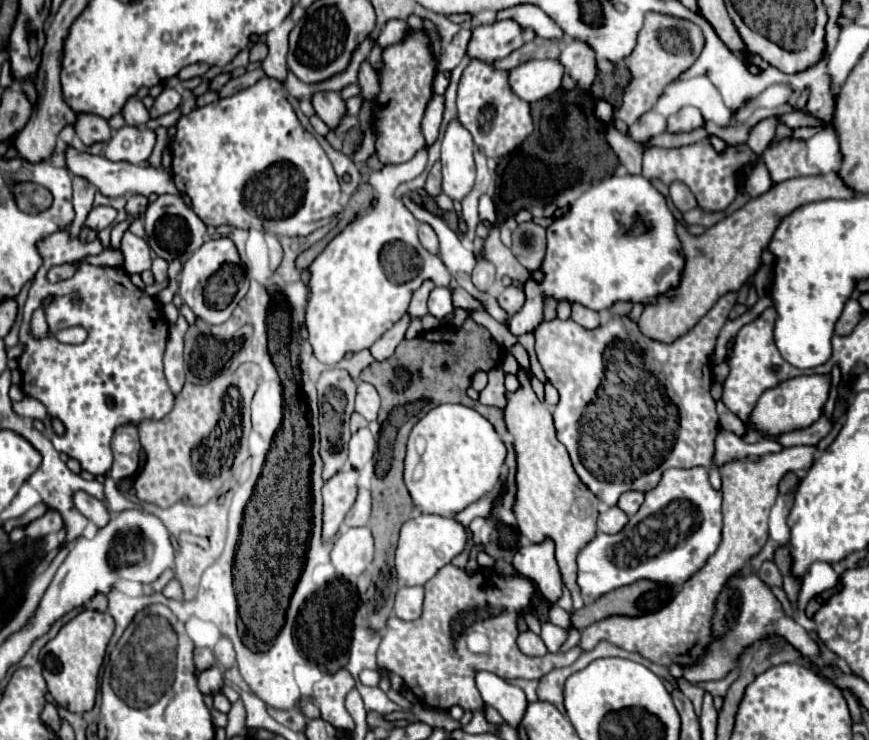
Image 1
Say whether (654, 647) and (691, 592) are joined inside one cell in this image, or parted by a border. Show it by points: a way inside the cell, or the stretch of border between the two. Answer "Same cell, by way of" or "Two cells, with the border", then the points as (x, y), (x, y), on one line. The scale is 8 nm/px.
Same cell, by way of (674, 633)

